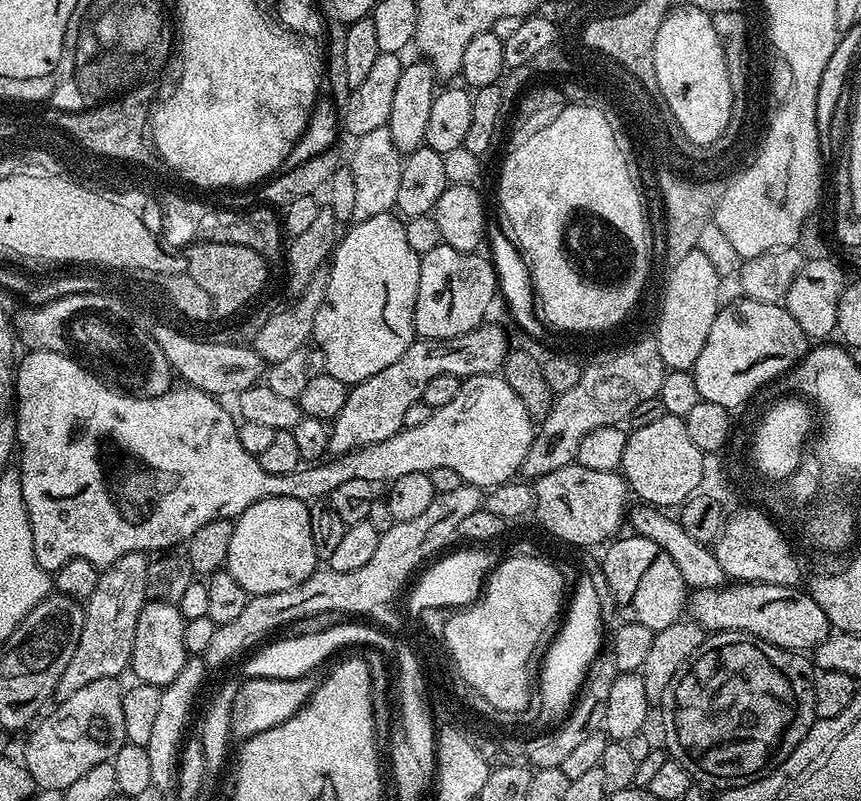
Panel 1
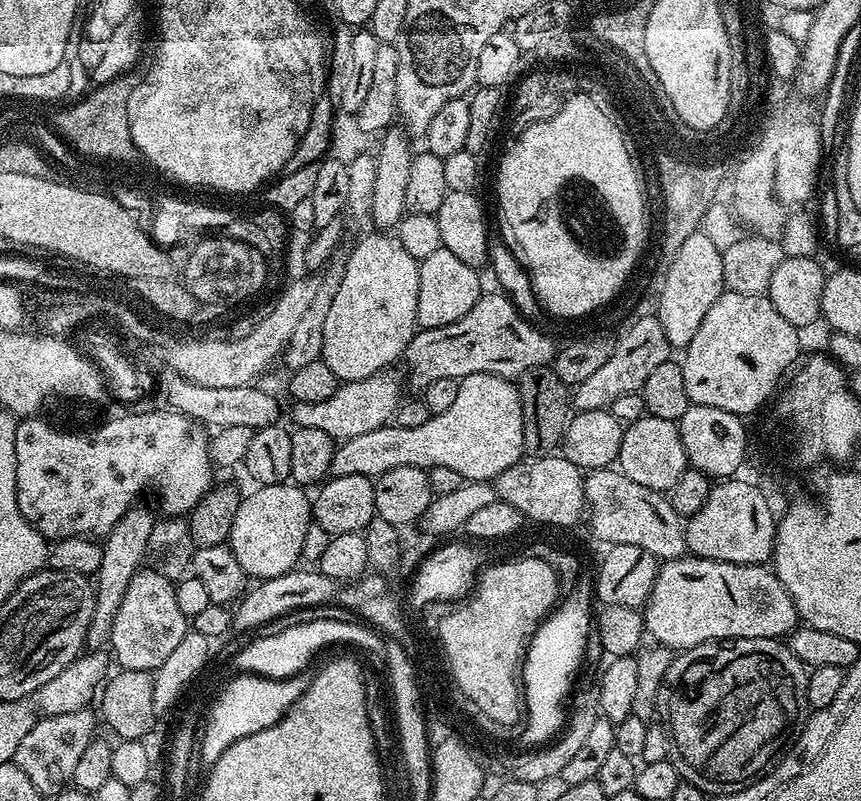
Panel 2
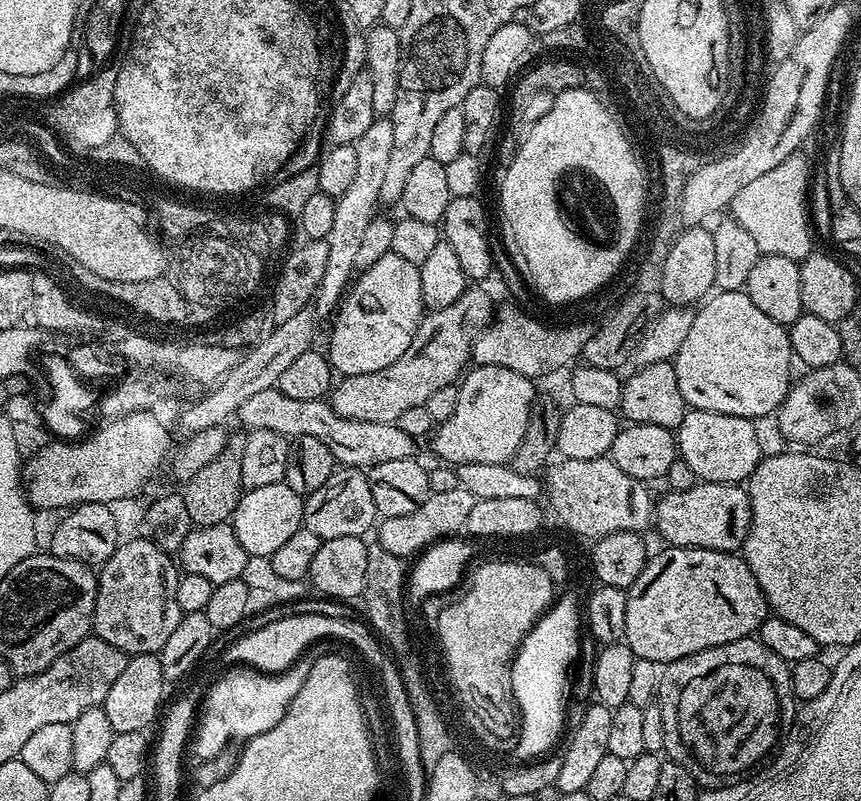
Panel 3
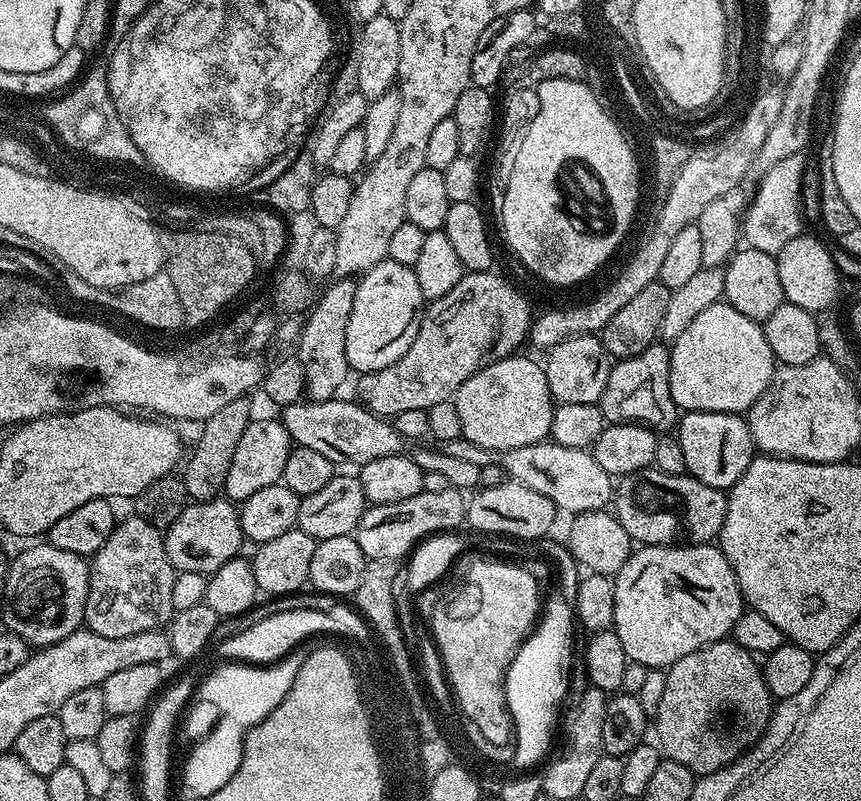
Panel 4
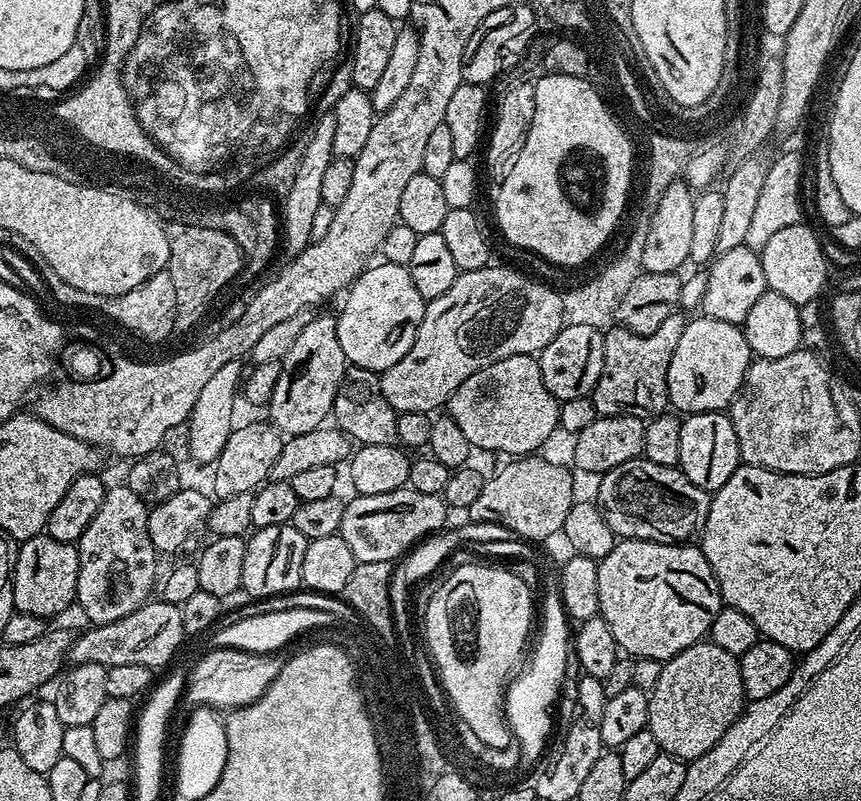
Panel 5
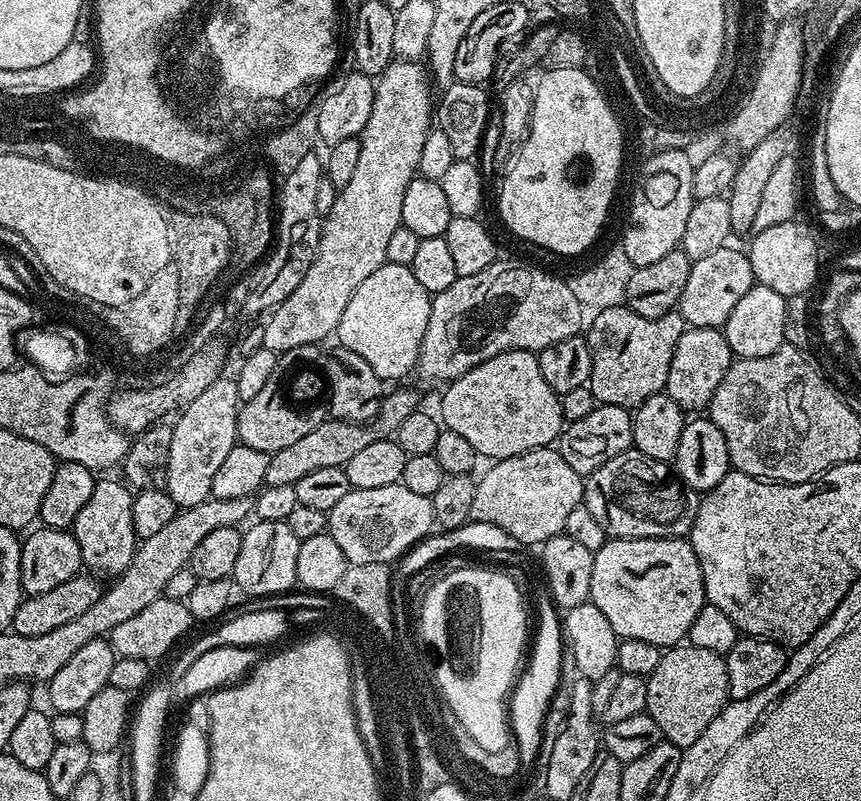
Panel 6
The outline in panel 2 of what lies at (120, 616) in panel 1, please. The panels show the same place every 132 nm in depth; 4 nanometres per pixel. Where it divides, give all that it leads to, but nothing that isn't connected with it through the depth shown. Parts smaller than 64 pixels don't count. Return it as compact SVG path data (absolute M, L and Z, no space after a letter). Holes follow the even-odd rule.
M140 507L129 508L128 513L109 530L103 541L102 566L94 577L96 609L94 618L90 622L86 641L89 649L100 650L109 643L114 614L118 614L118 608L122 603L123 595L126 594L127 587L130 586L131 579L141 570L148 555L148 543L150 542L150 530L154 523L154 515L152 516L150 509Z

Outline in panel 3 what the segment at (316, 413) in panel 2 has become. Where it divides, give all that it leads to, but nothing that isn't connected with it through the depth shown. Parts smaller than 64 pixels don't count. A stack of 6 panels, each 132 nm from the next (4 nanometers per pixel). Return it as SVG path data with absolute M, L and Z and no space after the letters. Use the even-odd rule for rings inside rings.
M468 286L458 298L458 302L450 302L450 306L429 311L421 319L418 330L406 346L402 358L390 362L390 366L382 366L382 370L374 370L374 374L354 374L335 381L330 393L332 409L342 418L350 418L358 422L386 422L394 424L396 419L410 410L410 406L422 406L430 398L430 394L438 391L438 386L456 384L462 373L472 360L472 343L480 337L480 331L486 327L494 315L492 296L484 286Z

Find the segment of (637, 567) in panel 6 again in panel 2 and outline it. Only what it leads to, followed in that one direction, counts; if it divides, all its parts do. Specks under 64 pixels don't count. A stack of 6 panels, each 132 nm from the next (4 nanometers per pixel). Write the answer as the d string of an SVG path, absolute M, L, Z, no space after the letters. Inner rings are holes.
M691 554L663 561L657 567L654 586L642 611L647 635L673 650L711 640L780 640L798 624L794 602L771 567L718 562Z

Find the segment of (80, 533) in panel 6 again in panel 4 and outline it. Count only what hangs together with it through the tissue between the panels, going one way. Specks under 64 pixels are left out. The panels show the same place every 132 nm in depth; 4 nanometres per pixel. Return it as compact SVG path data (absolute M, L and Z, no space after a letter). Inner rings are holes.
M139 514L123 517L110 538L90 557L84 611L87 631L102 634L102 638L124 638L165 627L175 611L171 597L175 573L166 558L161 529Z

